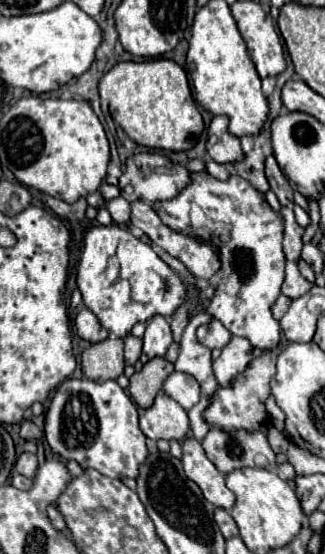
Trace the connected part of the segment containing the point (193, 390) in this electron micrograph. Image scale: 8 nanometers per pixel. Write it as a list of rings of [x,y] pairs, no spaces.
[[[173,372],[163,384],[163,392],[177,400],[185,410],[191,410],[191,406],[199,402],[199,382],[183,372]]]

